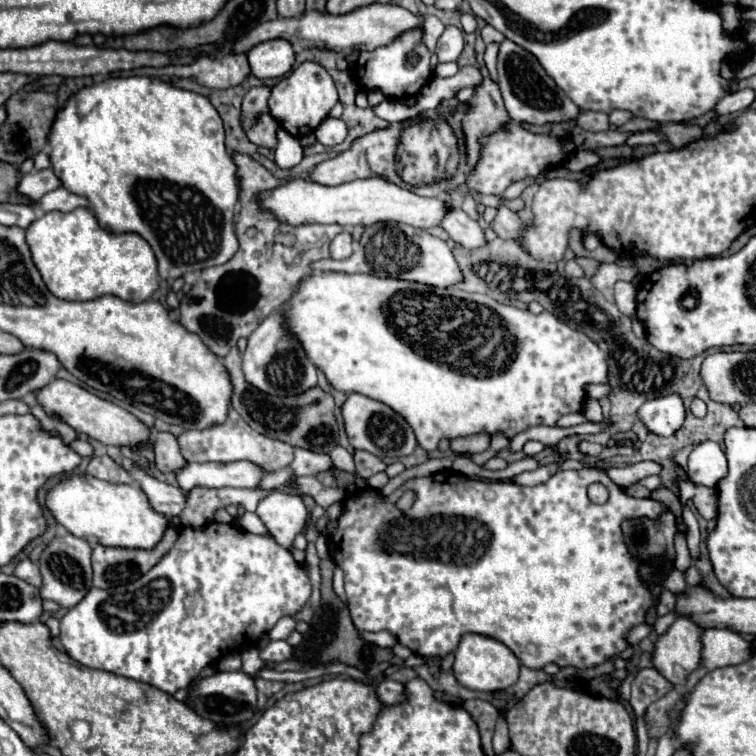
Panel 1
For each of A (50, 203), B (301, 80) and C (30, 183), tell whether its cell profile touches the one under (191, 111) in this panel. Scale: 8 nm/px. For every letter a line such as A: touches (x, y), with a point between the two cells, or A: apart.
A: touches (78, 194)
B: apart
C: touches (57, 176)

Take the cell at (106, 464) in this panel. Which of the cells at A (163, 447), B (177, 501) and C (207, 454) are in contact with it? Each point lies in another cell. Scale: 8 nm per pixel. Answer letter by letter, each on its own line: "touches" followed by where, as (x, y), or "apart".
A: apart
B: touches (127, 471)
C: apart

